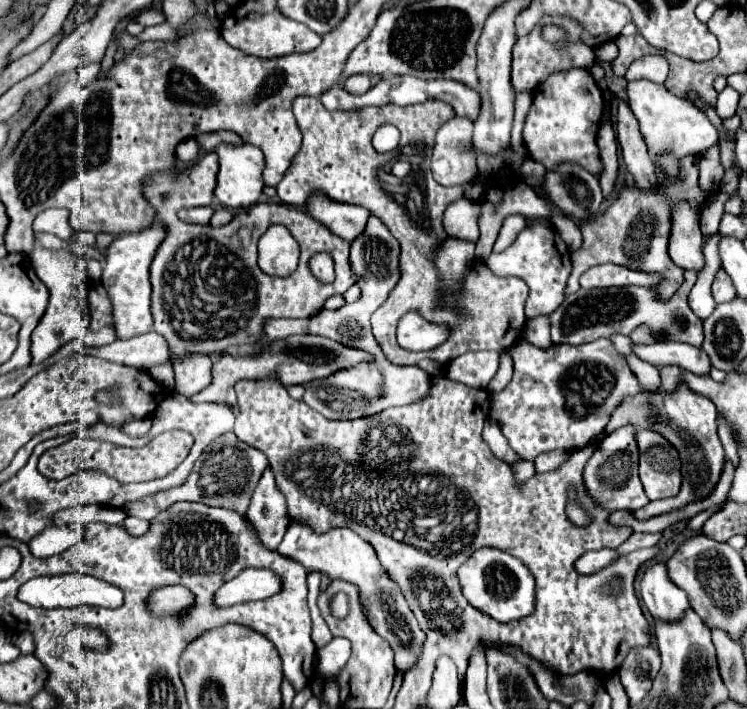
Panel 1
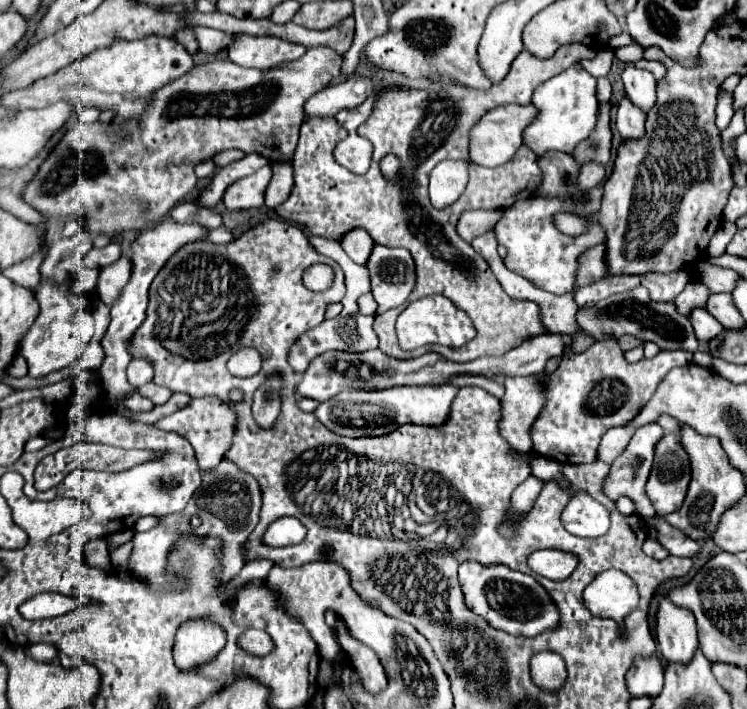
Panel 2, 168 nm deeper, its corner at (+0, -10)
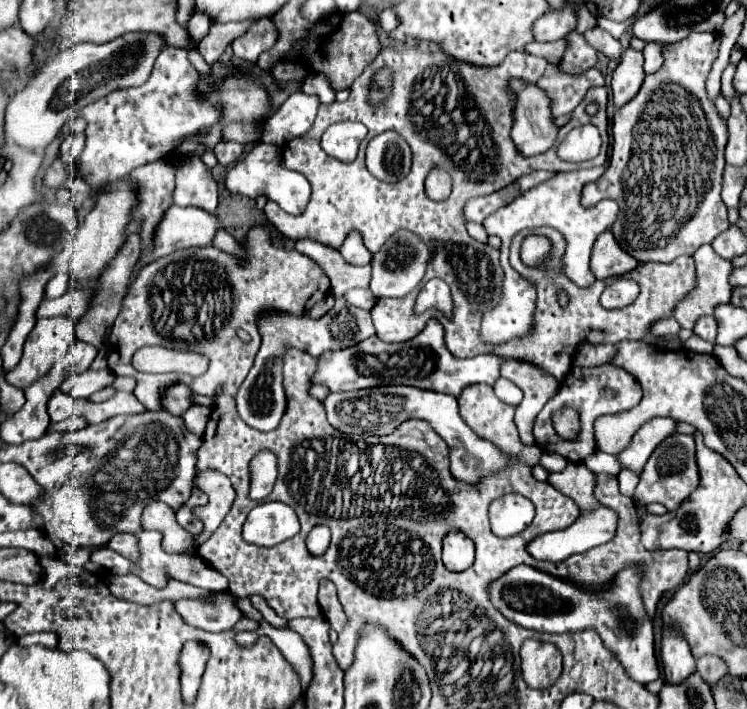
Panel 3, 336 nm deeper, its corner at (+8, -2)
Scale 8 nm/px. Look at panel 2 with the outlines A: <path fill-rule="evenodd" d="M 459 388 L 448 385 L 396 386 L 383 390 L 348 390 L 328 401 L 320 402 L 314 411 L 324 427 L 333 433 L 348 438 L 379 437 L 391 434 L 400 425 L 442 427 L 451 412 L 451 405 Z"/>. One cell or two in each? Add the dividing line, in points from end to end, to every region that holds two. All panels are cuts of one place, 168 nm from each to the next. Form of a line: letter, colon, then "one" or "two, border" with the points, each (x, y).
A: one

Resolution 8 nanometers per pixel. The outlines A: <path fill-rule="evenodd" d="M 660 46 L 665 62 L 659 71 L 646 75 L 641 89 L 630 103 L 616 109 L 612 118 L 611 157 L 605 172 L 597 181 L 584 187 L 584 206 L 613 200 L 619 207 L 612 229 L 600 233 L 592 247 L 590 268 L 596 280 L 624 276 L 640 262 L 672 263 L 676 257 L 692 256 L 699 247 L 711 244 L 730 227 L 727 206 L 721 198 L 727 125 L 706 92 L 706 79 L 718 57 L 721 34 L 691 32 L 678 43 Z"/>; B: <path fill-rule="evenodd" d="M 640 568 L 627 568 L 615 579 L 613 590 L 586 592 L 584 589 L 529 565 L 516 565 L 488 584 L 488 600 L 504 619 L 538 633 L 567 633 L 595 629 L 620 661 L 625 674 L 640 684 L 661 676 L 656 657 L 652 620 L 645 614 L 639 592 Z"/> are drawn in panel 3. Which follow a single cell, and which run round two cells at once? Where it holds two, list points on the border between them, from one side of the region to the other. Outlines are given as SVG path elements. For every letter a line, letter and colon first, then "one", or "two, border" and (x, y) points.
A: two, border (610, 230), (617, 244), (639, 262)
B: one

